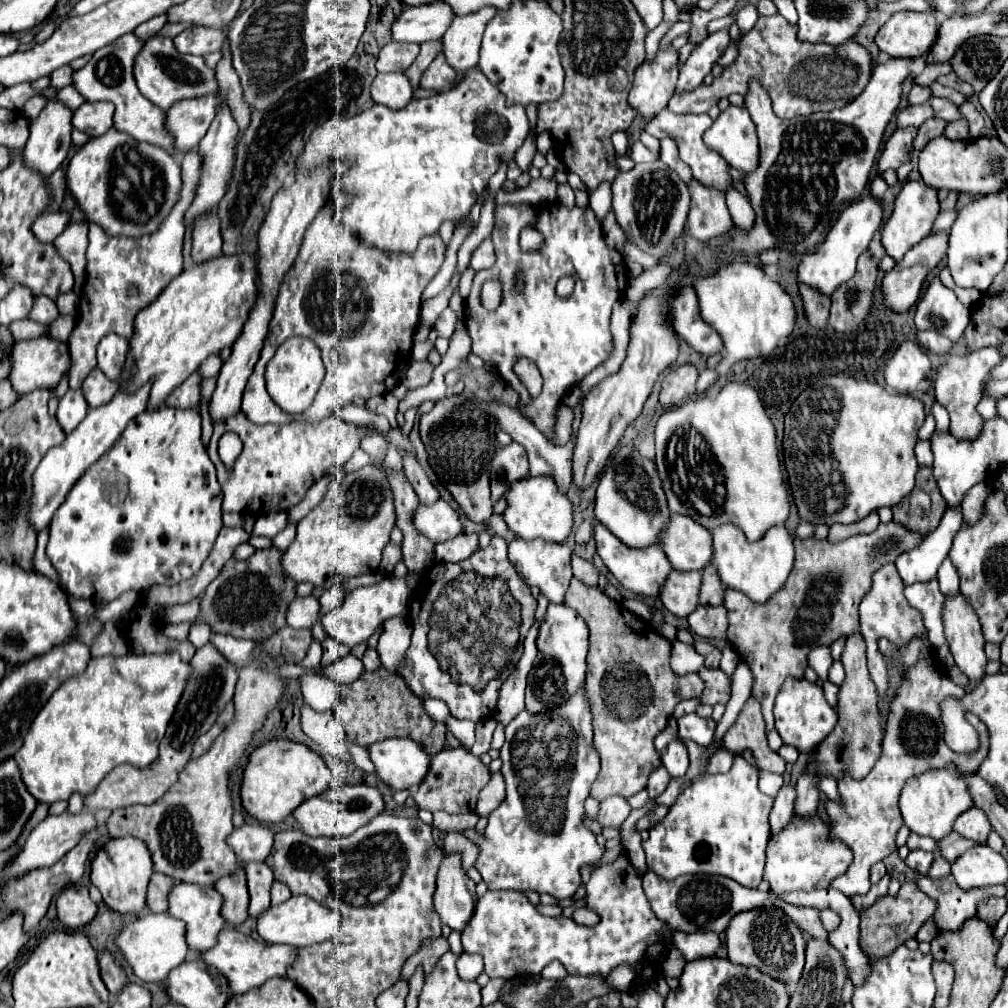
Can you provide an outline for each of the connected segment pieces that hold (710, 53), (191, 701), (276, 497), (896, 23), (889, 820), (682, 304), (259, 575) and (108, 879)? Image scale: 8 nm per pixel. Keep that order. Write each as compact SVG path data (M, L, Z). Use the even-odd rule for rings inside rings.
M728 28L708 34L688 56L688 60L680 66L680 78L676 84L674 94L684 94L688 90L694 90L696 86L702 84L704 76L710 74L712 66L716 60L724 54L724 50L730 44L730 34Z
M210 644L196 650L190 664L192 664L194 672L178 702L172 722L168 724L168 730L166 730L164 738L160 740L158 758L146 768L134 768L134 766L124 764L124 766L118 766L116 770L112 770L112 774L108 774L108 778L104 778L104 782L100 782L100 786L92 794L88 794L88 798L84 798L86 808L118 810L118 808L126 808L132 804L152 804L176 782L180 770L186 766L186 762L190 758L196 738L202 736L208 730L208 726L214 724L214 720L220 714L220 708L224 710L224 706L232 700L234 686L238 680L236 668L230 662L226 662L226 658Z
M236 414L232 418L228 418L228 422L224 424L216 424L214 426L214 434L210 438L210 446L208 446L208 456L216 466L216 476L220 482L220 488L224 492L224 512L242 512L242 514L262 514L262 512L288 512L292 506L296 506L298 502L302 502L306 490L316 484L330 468L334 466L342 466L346 464L352 454L360 448L360 442L364 440L364 436L370 434L368 428L344 422L336 416L330 416L326 420L320 420L318 424L284 424L284 426L256 426L252 422L248 422L244 418L244 414ZM224 432L236 432L244 444L240 456L236 458L232 472L228 472L222 464L222 460L218 458L218 440Z
M902 10L878 30L876 46L892 58L920 58L936 40L938 22L932 14Z
M928 644L924 654L920 656L920 662L914 668L910 668L906 680L896 692L896 698L892 702L892 710L886 722L886 730L884 730L884 744L882 744L880 760L876 762L872 772L860 782L848 776L838 780L838 790L844 800L844 806L838 806L836 802L830 802L830 800L826 802L828 838L848 844L854 852L854 862L848 874L834 878L830 882L830 888L836 888L846 896L866 894L870 890L870 878L868 878L870 866L884 860L896 850L896 834L904 826L904 820L898 808L898 798L908 778L916 778L916 774L922 774L926 770L944 768L952 762L956 768L966 770L966 774L972 774L980 768L980 762L988 754L988 728L976 718L976 714L970 714L970 712L966 714L966 720L980 734L980 750L974 754L974 758L954 754L942 742L942 724L938 720L938 704L948 694L960 698L964 694L964 688L956 686L950 678L942 676L936 670L934 652Z
M682 286L676 292L676 298L668 302L668 308L670 308L668 316L672 318L674 332L682 340L686 340L696 352L704 356L722 352L722 338L698 314L698 298L692 286Z
M270 546L256 550L256 554L246 560L244 568L242 562L226 562L218 578L210 582L202 596L200 618L210 624L212 632L232 634L236 638L266 640L276 630L286 626L284 612L288 610L288 602L292 602L296 596L296 582L292 582L292 578L280 570L280 554L284 554L284 550Z
M110 838L90 864L90 882L102 892L102 900L116 912L140 912L146 904L146 886L152 874L150 852L138 838Z

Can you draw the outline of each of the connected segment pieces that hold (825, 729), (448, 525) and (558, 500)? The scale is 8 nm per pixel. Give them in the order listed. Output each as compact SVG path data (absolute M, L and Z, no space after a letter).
M788 678L780 690L780 694L776 696L776 704L774 704L774 718L776 718L776 730L782 738L784 744L794 746L798 752L806 752L810 754L836 726L836 712L834 708L826 702L822 688L816 684L810 684L808 680L794 680Z
M438 500L432 506L420 506L414 512L414 526L434 544L446 542L464 532L458 512L446 500Z
M528 476L528 478L516 480L516 482L512 482L512 486L504 494L504 498L506 498L508 506L502 512L502 518L516 536L520 536L524 540L544 538L546 542L564 542L566 536L570 534L572 502L568 500L568 496L558 492L552 478Z

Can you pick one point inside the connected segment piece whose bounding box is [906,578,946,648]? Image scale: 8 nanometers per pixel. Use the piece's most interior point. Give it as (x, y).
(925, 596)

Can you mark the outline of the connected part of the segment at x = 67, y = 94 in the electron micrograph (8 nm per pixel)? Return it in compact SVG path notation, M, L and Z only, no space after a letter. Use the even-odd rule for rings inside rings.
M66 86L66 88L62 88L62 90L58 92L56 100L64 102L64 104L66 104L68 108L72 108L72 110L76 110L80 104L84 104L84 98L80 98L80 94L78 94L78 90L76 90L74 86Z

